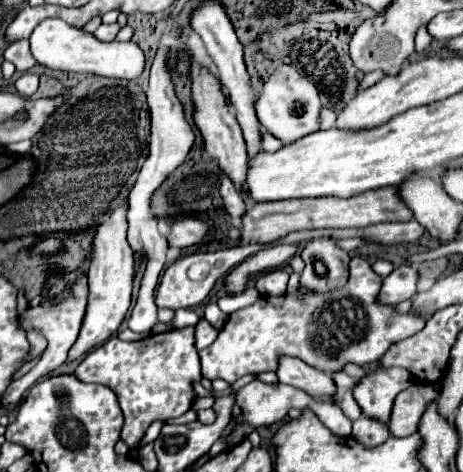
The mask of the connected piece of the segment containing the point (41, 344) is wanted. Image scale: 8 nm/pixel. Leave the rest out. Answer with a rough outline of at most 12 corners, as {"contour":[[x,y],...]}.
{"contour":[[38,332],[28,334],[30,352],[24,362],[32,362],[46,348],[44,336]]}

